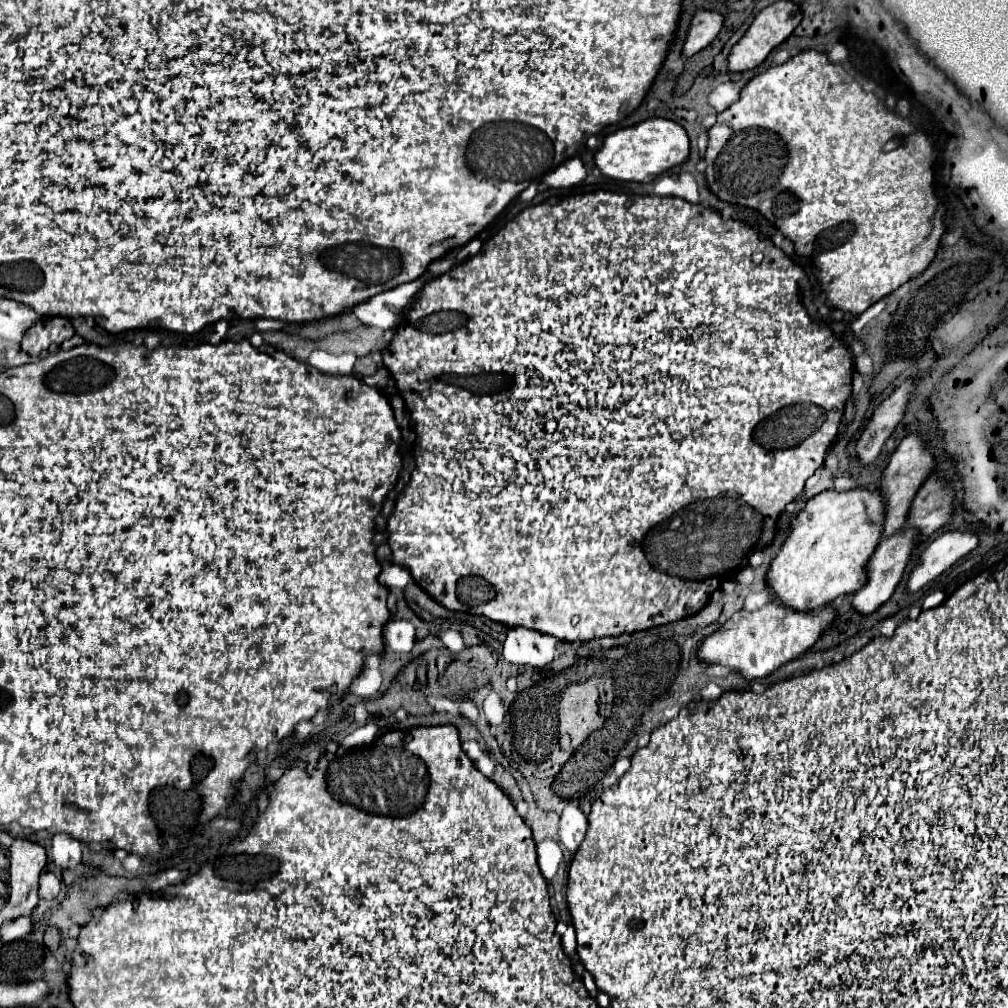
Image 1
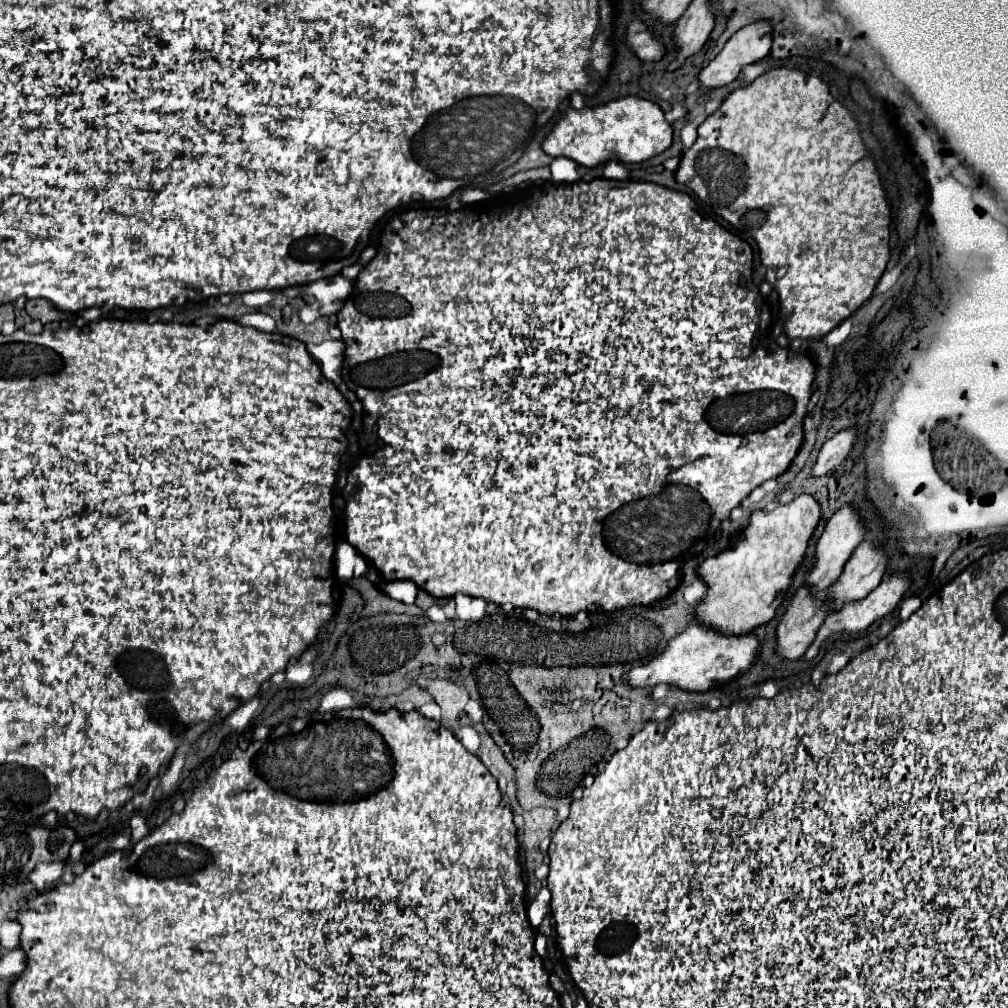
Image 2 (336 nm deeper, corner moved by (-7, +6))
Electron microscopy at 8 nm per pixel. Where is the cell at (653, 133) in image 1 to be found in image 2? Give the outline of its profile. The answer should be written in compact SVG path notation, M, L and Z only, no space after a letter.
M621 97L595 109L575 111L569 107L565 119L559 119L551 135L543 141L545 153L551 157L567 157L585 167L599 167L607 161L643 163L673 143L673 127L665 121L657 103L641 97Z

